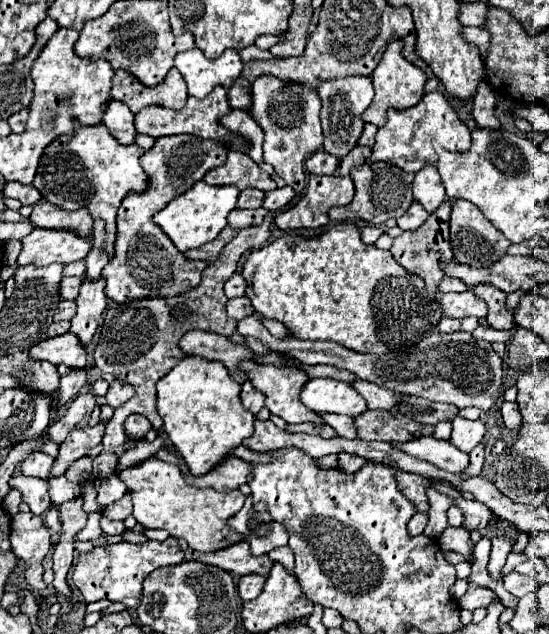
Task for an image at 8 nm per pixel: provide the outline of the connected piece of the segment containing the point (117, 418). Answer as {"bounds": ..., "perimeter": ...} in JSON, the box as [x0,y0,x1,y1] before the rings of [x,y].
{"bounds":[93,212,275,480],"perimeter":[[[271,212],[269,216],[265,216],[263,224],[261,226],[253,226],[253,228],[245,228],[241,230],[225,248],[223,252],[219,254],[219,258],[215,262],[211,262],[205,270],[203,270],[203,278],[199,282],[197,288],[189,290],[189,292],[183,292],[179,296],[173,296],[173,298],[141,298],[141,300],[131,300],[131,302],[125,302],[125,304],[115,304],[111,306],[107,312],[105,312],[105,320],[103,320],[103,326],[101,326],[101,340],[99,344],[95,346],[95,364],[103,370],[103,372],[113,372],[117,380],[123,380],[127,384],[131,384],[135,388],[135,394],[115,410],[113,418],[107,422],[107,428],[105,428],[105,436],[103,436],[103,452],[99,456],[93,458],[93,476],[103,480],[107,478],[115,468],[117,468],[117,450],[125,444],[125,428],[123,428],[123,422],[127,416],[131,414],[143,414],[152,424],[155,430],[159,430],[163,426],[159,414],[157,414],[157,391],[156,384],[159,378],[163,378],[185,354],[177,350],[177,342],[181,340],[181,336],[189,330],[193,330],[193,324],[195,324],[195,330],[205,330],[205,332],[215,332],[215,334],[225,334],[225,336],[231,336],[237,328],[237,322],[233,318],[227,316],[225,312],[225,304],[227,304],[227,296],[223,294],[223,284],[225,280],[237,270],[237,262],[239,258],[249,252],[249,250],[255,250],[255,248],[261,248],[267,238],[269,238],[269,222],[271,222],[271,216],[275,212]]]}

